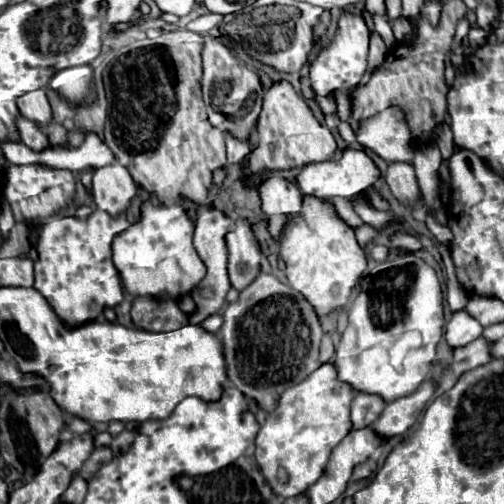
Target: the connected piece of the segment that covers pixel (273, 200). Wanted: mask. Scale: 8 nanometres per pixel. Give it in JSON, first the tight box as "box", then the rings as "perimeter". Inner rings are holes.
{"box":[262,176,304,216],"perimeter":[[[272,176],[268,180],[264,180],[262,184],[262,210],[268,216],[274,214],[300,214],[304,204],[304,194],[298,190],[296,184],[280,178],[280,176]]]}

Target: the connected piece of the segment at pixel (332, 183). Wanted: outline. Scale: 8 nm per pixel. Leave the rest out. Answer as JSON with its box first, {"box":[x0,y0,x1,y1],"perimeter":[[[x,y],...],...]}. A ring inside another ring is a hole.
{"box":[296,150,380,201],"perimeter":[[[346,150],[340,160],[336,162],[316,162],[316,164],[306,164],[302,172],[298,174],[296,182],[300,190],[306,196],[316,196],[316,198],[331,199],[333,197],[344,197],[353,201],[360,192],[366,190],[366,186],[372,186],[380,178],[378,168],[374,162],[366,156],[362,150]]]}

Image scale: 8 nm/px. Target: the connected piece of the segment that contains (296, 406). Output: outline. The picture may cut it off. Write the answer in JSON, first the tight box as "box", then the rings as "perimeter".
{"box":[256,364,354,498],"perimeter":[[[322,364],[300,384],[286,388],[276,408],[266,416],[256,436],[256,462],[280,498],[292,498],[306,492],[324,472],[332,448],[350,432],[350,402],[354,392],[336,378],[332,364]]]}

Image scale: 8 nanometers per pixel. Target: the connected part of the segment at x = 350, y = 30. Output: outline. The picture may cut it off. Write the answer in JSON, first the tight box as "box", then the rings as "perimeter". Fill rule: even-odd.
{"box":[310,12,370,94],"perimeter":[[[346,12],[340,16],[338,30],[334,40],[326,50],[320,52],[320,56],[310,65],[310,82],[316,94],[334,94],[336,90],[348,90],[360,84],[366,72],[366,58],[368,58],[368,42],[370,42],[370,30],[360,18],[360,14]]]}

